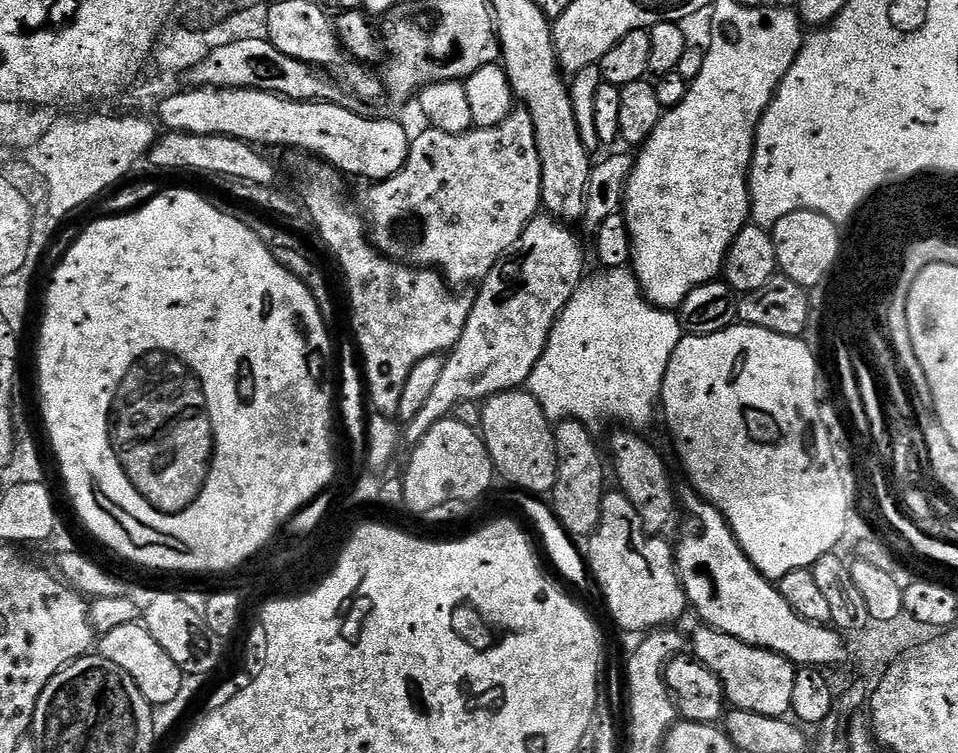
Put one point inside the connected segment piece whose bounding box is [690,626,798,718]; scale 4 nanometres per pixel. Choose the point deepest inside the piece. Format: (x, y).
(756, 679)

